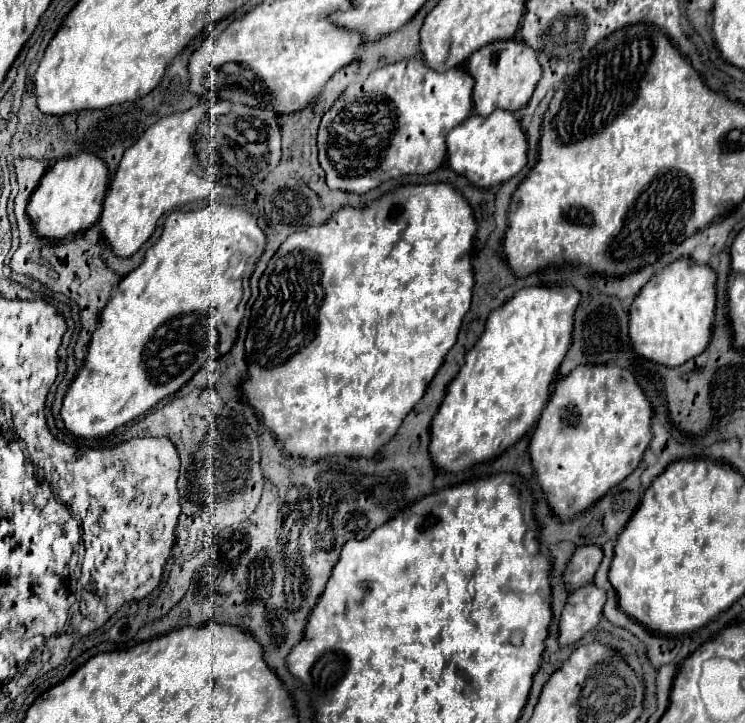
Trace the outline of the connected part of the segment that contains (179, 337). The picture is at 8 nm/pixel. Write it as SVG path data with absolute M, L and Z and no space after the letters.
M210 204L194 212L168 214L160 240L146 250L144 262L120 280L100 314L100 324L88 344L84 366L68 386L62 404L66 428L84 438L106 436L114 428L146 414L162 398L176 394L202 364L226 354L236 340L246 312L246 306L240 306L246 282L264 246L266 236L246 208Z

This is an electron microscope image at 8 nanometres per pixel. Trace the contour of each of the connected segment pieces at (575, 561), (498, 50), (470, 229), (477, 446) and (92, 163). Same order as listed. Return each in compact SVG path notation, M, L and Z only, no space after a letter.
M582 546L576 548L574 556L570 558L562 582L568 592L574 592L594 580L594 574L602 562L602 550L598 546Z
M500 40L482 46L468 58L466 72L474 78L472 102L474 102L474 114L478 116L492 114L492 110L498 108L508 112L524 108L530 102L534 86L542 76L536 52L520 40Z
M412 184L396 192L388 192L378 202L366 208L340 208L326 224L310 226L294 232L284 240L278 252L268 262L260 278L260 296L252 306L248 336L246 336L246 364L248 374L240 382L242 402L252 406L264 420L264 426L278 440L282 450L294 458L326 458L326 456L374 456L400 428L406 414L424 396L430 380L444 362L446 352L454 346L462 318L470 308L474 274L472 274L472 240L476 234L476 220L470 204L450 184Z
M532 286L518 290L504 306L496 308L488 320L478 342L466 352L466 362L450 382L446 396L430 426L430 456L436 468L446 472L460 472L474 464L488 462L514 446L538 422L544 404L550 396L550 384L556 378L558 366L572 344L574 310L580 292L572 286Z
M78 154L56 162L50 172L44 174L38 188L28 202L28 216L34 230L42 238L62 240L70 234L92 228L102 212L102 202L108 188L108 166L94 154Z

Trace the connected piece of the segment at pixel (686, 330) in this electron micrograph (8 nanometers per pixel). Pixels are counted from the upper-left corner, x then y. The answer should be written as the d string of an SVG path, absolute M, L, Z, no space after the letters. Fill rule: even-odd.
M680 258L662 268L634 298L630 306L630 344L634 352L650 362L664 366L680 366L702 354L710 342L714 304L716 304L716 272L710 266L694 264Z

